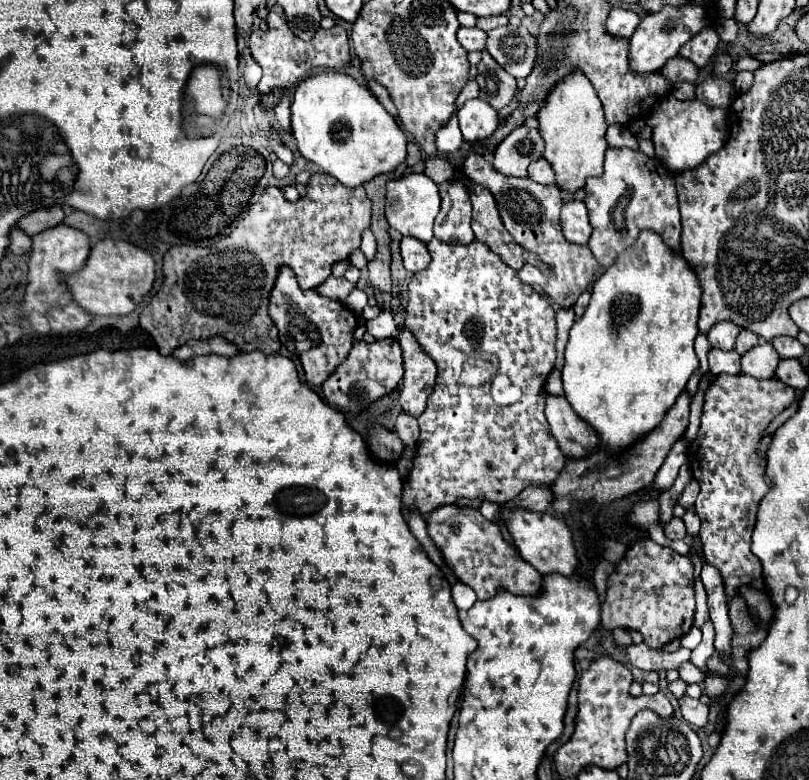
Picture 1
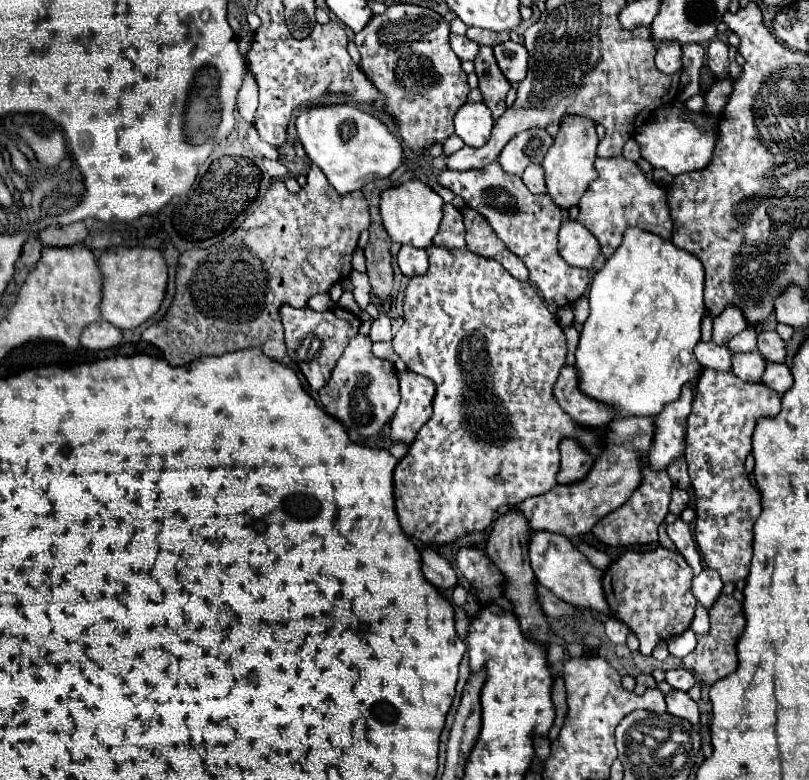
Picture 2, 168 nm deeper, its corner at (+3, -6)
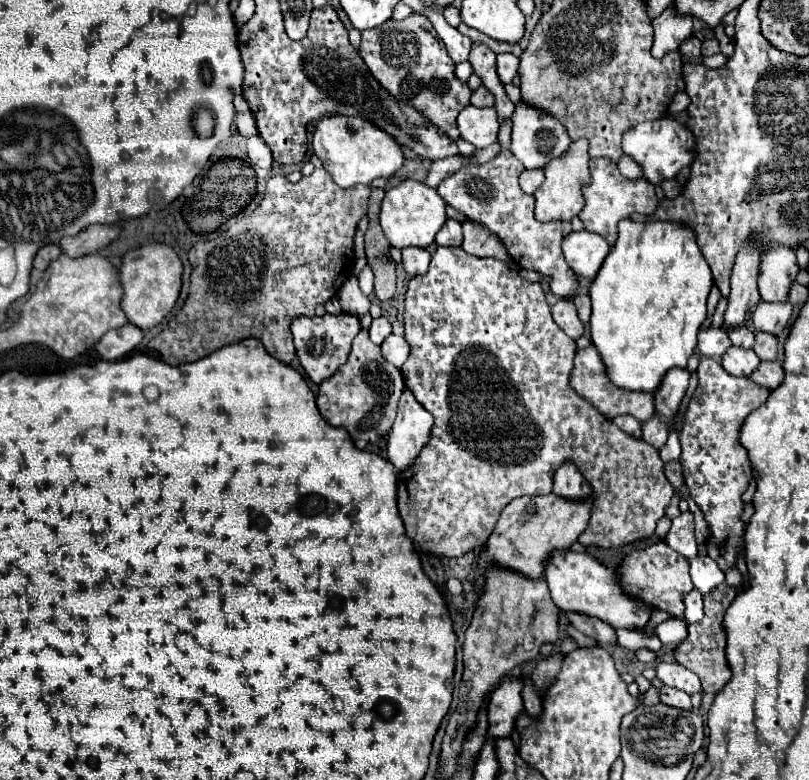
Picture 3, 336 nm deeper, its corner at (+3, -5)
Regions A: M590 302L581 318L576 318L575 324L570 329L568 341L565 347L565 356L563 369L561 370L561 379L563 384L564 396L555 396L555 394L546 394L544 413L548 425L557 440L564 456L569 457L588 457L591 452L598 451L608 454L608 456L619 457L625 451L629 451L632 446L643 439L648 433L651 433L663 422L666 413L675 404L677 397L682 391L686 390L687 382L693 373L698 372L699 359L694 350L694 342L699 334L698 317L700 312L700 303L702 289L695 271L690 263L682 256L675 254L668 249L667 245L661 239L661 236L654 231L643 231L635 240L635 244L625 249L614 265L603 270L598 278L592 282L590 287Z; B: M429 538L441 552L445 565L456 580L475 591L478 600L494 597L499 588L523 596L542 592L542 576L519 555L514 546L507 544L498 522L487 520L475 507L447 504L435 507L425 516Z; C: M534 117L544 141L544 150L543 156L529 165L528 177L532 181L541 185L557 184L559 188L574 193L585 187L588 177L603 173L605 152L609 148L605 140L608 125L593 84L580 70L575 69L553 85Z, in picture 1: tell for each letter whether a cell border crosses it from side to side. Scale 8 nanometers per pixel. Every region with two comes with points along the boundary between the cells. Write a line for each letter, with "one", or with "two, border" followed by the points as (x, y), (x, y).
A: two, border (564, 396), (568, 404), (597, 435), (596, 450)
B: one
C: two, border (542, 157), (550, 164), (556, 183)

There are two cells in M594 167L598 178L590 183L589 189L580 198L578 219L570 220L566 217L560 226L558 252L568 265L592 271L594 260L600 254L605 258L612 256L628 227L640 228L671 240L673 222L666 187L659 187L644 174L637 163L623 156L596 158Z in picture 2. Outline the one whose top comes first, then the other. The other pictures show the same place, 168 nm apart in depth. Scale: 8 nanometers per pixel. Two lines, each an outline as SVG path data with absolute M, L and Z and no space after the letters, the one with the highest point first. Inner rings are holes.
M621 157L596 158L594 167L598 178L590 183L589 189L580 198L578 219L600 242L601 254L611 257L612 252L622 242L624 231L628 227L640 228L671 240L673 222L667 203L666 187L661 188L653 182L637 163Z
M564 218L558 235L558 252L572 267L593 270L594 260L601 254L600 242L577 220Z

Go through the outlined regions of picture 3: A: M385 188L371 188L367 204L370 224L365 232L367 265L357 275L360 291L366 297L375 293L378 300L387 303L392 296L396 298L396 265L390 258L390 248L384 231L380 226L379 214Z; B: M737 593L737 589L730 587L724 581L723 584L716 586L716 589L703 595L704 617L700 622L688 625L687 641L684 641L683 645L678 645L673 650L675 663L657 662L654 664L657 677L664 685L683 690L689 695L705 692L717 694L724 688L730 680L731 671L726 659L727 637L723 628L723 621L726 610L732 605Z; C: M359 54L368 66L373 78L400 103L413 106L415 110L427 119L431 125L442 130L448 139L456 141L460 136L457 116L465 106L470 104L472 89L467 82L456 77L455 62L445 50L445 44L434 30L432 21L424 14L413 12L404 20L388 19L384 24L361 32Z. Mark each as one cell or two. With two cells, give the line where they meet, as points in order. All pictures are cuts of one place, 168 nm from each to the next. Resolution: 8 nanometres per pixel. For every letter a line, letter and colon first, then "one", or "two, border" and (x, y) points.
A: two, border (366, 265), (374, 277), (375, 292)
B: two, border (675, 663), (680, 663), (696, 675), (702, 692)
C: one

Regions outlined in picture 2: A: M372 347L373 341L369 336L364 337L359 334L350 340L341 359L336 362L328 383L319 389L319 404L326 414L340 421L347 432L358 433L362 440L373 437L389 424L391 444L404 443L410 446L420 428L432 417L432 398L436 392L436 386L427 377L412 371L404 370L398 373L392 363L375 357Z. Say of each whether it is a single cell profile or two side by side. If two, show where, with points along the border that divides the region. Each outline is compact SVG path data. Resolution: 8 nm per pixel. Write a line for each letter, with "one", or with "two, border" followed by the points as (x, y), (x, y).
A: two, border (398, 373), (400, 400), (388, 421), (389, 423)

